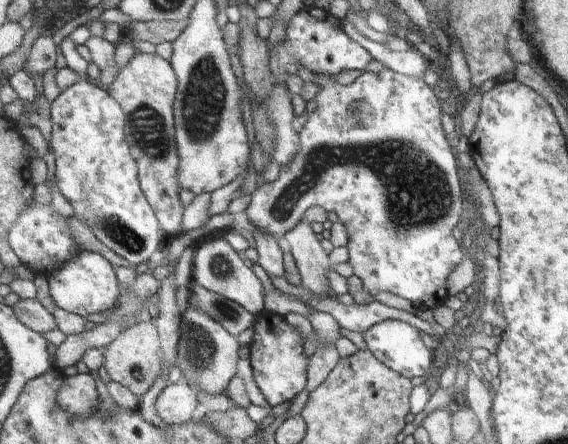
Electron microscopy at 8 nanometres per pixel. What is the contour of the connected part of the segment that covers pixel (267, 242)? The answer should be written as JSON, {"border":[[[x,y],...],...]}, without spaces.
{"border":[[[252,228],[252,233],[257,242],[257,250],[260,255],[259,264],[270,276],[286,278],[286,264],[284,264],[284,250],[280,246],[278,238]]]}

